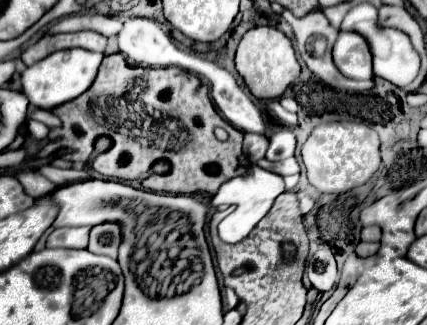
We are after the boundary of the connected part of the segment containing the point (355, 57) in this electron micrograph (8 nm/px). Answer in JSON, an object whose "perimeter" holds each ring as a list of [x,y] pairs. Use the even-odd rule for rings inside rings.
{"perimeter":[[[339,33],[337,47],[333,47],[333,59],[337,69],[349,79],[373,79],[371,51],[359,33]]]}

